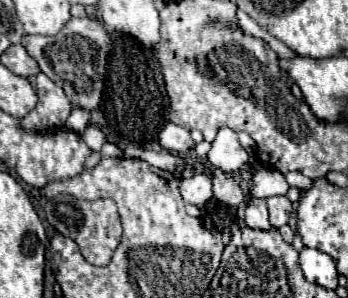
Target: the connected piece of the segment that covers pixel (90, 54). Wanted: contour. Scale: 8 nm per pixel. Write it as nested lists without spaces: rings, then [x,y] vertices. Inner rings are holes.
[[[89,16],[71,18],[63,26],[63,30],[55,36],[23,36],[23,46],[25,46],[27,54],[39,64],[41,72],[65,90],[73,110],[95,110],[101,104],[103,92],[105,92],[105,78],[107,78],[107,58],[113,50],[113,40],[97,18],[89,18]]]

